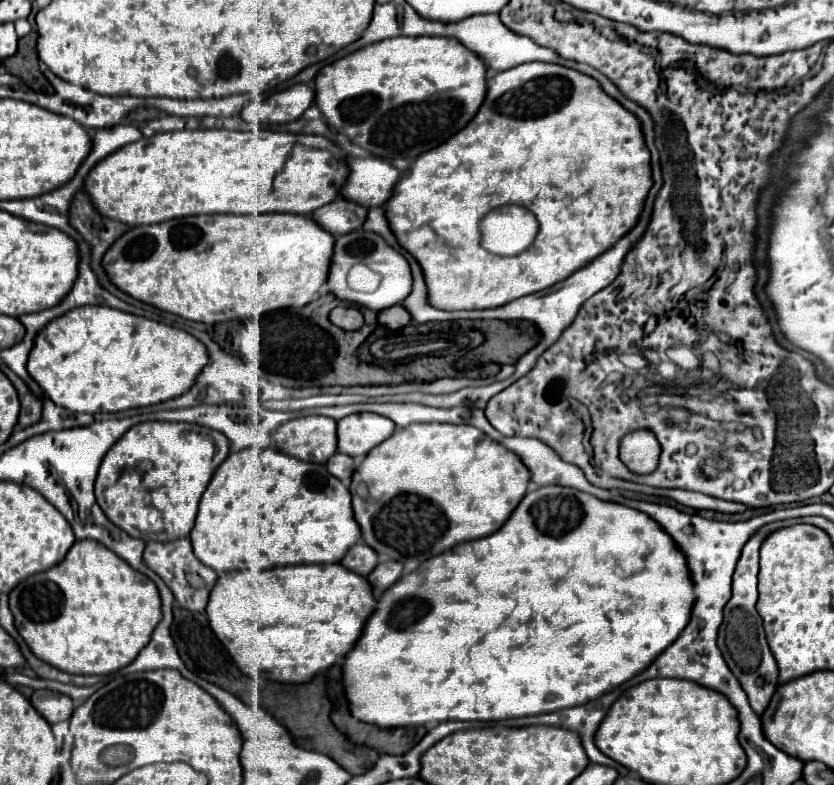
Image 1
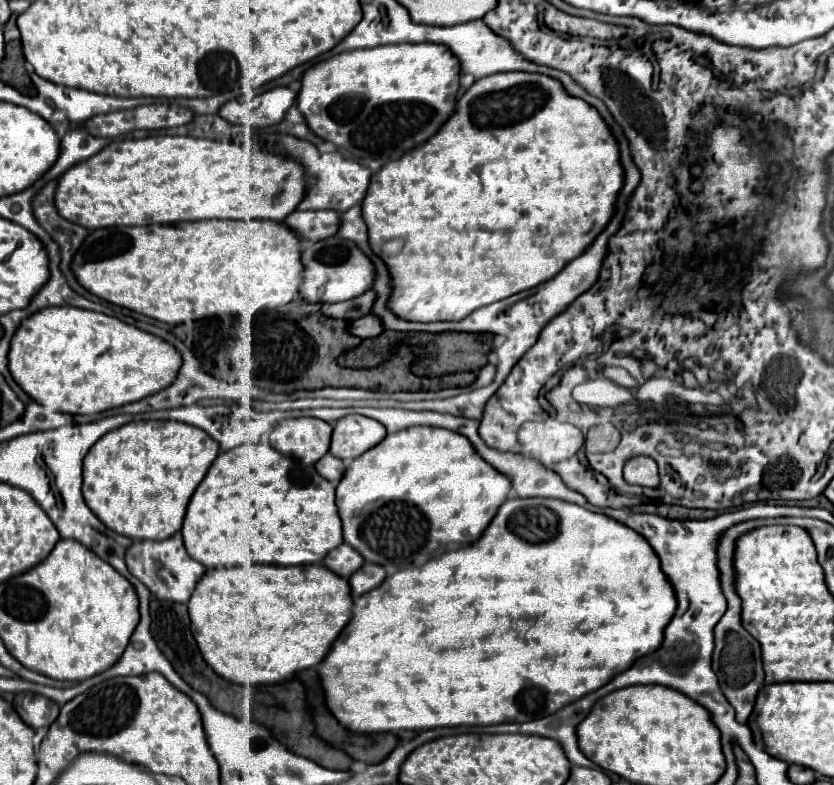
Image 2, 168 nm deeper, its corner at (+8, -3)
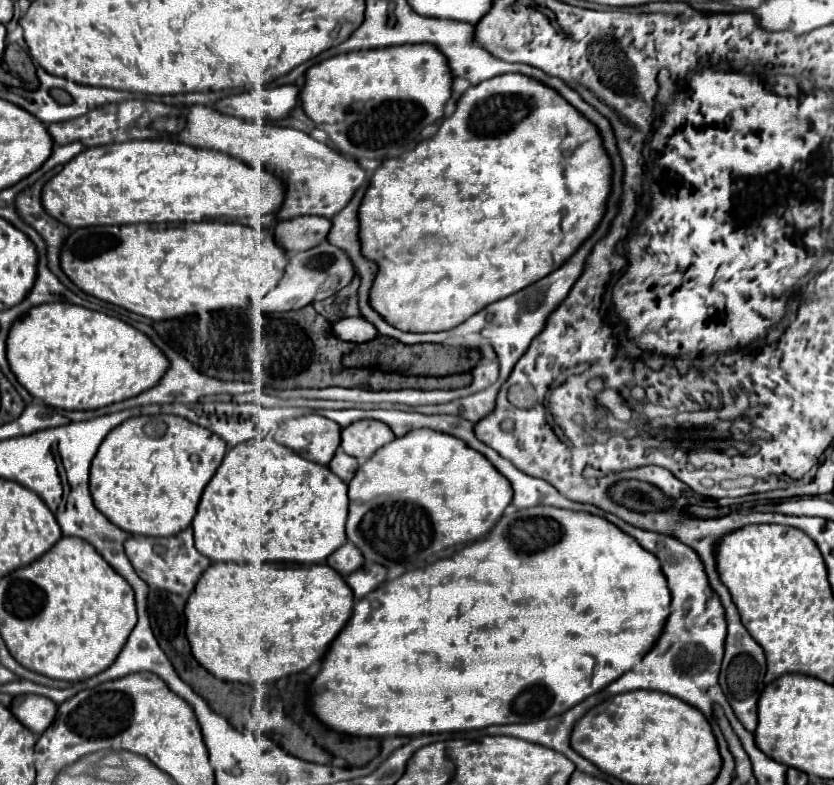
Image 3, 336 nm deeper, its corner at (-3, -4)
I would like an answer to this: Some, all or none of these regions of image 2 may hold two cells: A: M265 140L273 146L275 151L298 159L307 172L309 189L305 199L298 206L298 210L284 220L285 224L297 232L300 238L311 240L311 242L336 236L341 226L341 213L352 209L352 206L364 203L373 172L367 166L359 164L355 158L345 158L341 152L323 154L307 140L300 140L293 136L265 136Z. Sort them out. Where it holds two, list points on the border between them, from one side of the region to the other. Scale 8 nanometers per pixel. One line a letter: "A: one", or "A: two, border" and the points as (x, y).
A: two, border (298, 209), (328, 208), (335, 209), (340, 213)

